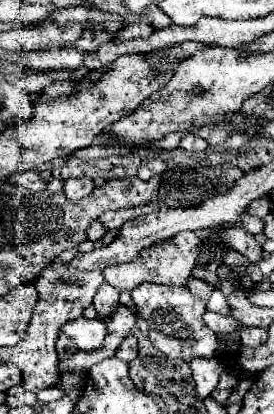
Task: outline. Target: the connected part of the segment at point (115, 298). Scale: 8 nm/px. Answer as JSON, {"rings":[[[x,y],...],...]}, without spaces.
{"rings":[[[103,283],[97,289],[97,295],[93,299],[93,307],[97,311],[97,317],[103,321],[109,321],[113,311],[117,309],[117,305],[119,305],[119,291],[113,289],[109,283]]]}

